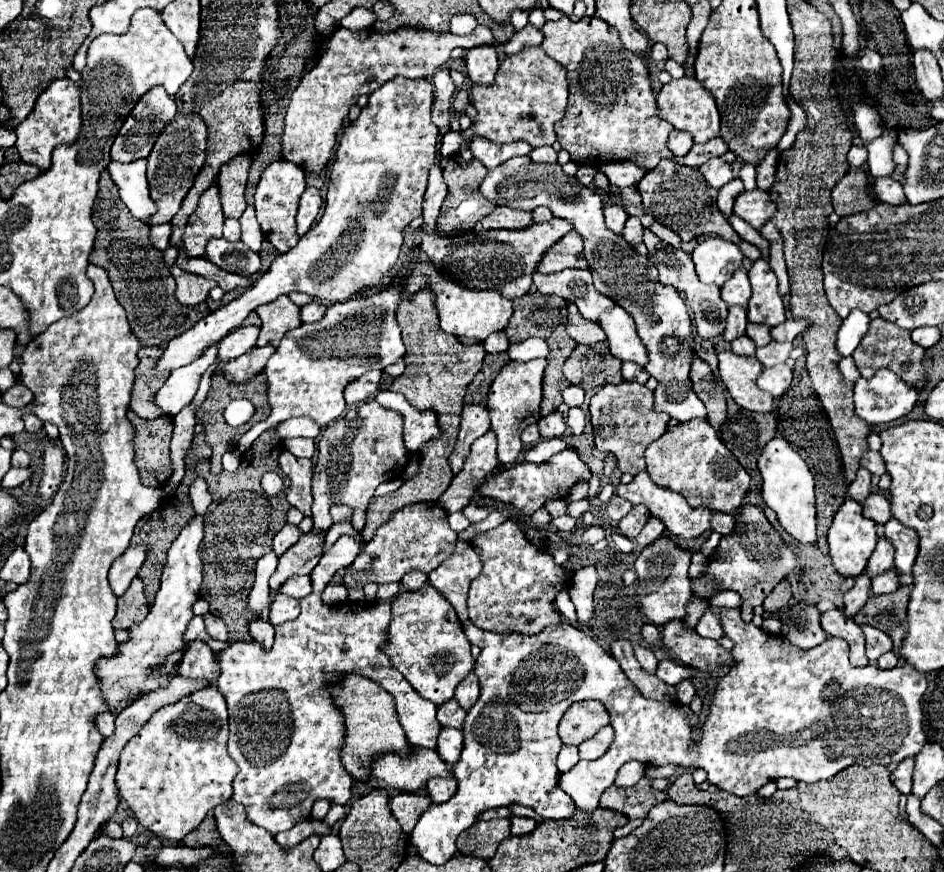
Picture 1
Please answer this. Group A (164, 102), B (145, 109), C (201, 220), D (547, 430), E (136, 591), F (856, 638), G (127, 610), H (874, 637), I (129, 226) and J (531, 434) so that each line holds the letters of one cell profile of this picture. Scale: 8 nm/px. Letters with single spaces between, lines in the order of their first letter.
A B
C
D
E G
F
H
I
J

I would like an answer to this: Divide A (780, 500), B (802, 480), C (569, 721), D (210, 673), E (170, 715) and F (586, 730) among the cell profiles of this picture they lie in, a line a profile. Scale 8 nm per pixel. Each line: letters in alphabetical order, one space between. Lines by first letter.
A B
C F
D
E

